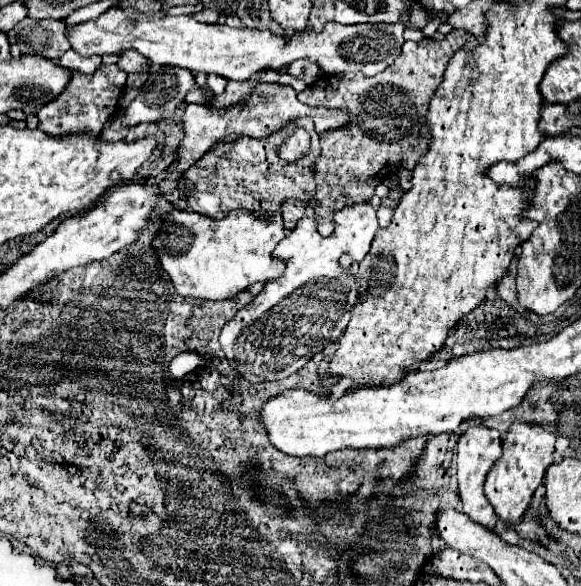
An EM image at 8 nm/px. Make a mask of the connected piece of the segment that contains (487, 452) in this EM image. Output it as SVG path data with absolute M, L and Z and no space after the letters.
M472 426L458 440L458 486L460 486L462 512L468 514L470 520L482 524L488 530L494 530L498 516L496 516L492 504L488 502L482 486L484 486L486 474L490 472L492 464L500 458L500 454L502 454L502 442L500 442L498 430L488 430L488 428L482 428L482 426Z

